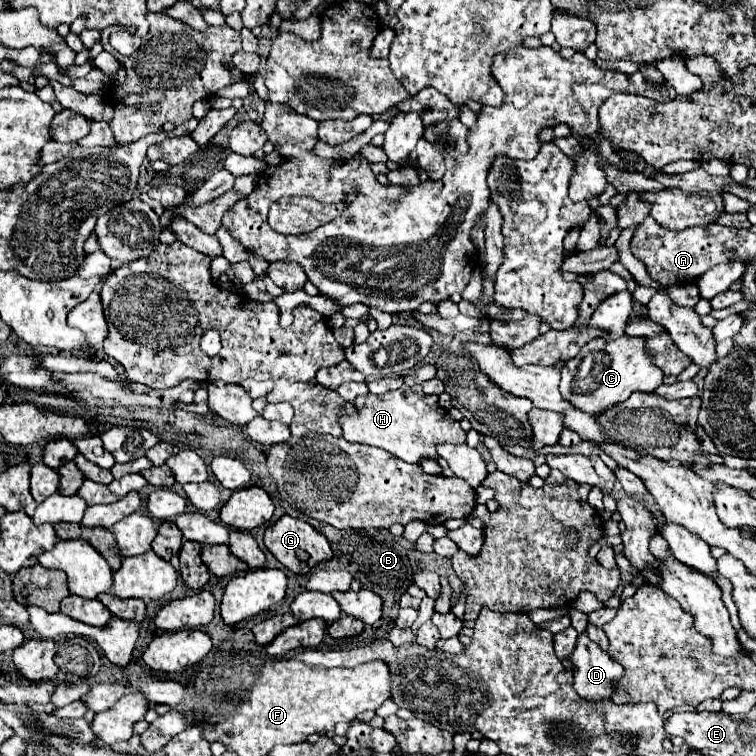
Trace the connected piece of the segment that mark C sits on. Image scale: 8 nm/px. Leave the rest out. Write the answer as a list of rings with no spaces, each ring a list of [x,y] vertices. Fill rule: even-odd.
[[[624,334],[612,342],[606,338],[594,338],[584,344],[580,352],[564,364],[560,392],[578,410],[598,414],[624,402],[632,392],[654,392],[658,386],[662,386],[662,380],[664,372],[654,364],[654,358],[646,348],[646,338]]]

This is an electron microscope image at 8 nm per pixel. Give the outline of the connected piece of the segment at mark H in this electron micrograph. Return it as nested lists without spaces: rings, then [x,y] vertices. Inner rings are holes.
[[[402,386],[382,396],[366,394],[356,398],[354,406],[358,408],[356,416],[340,418],[344,438],[348,442],[360,442],[382,448],[408,464],[420,464],[424,458],[438,460],[438,444],[466,442],[466,432],[460,428],[460,422],[450,418],[450,414],[440,408],[436,394],[424,394],[420,386]]]

